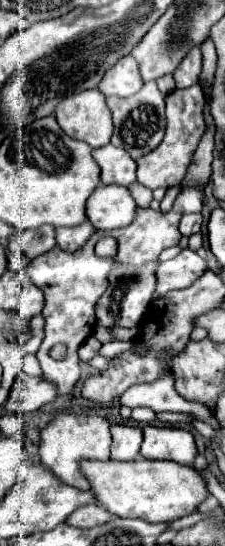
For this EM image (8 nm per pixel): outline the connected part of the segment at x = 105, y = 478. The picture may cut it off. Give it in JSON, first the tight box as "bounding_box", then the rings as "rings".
{"bounding_box":[79,460,209,522],"rings":[[[135,460],[135,462],[79,462],[83,476],[91,482],[91,492],[97,504],[121,518],[141,518],[145,522],[171,522],[195,512],[209,496],[205,480],[191,466],[167,460]]]}

